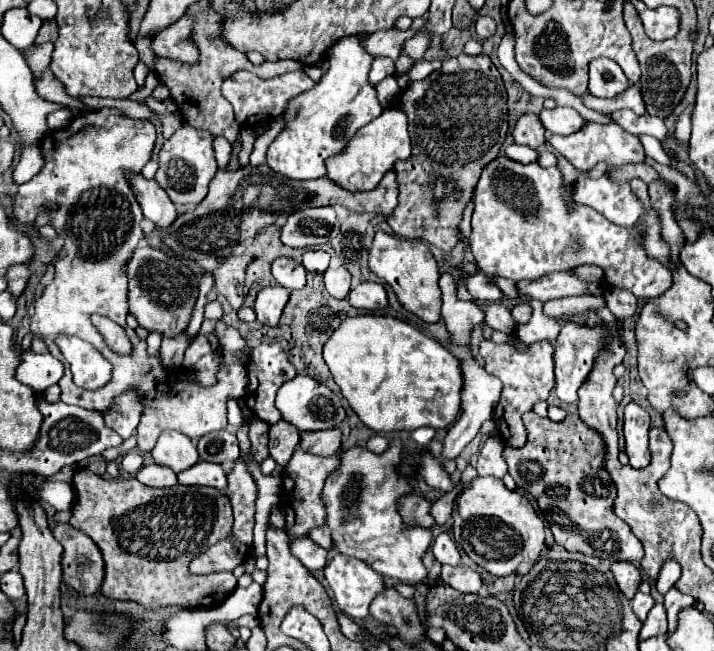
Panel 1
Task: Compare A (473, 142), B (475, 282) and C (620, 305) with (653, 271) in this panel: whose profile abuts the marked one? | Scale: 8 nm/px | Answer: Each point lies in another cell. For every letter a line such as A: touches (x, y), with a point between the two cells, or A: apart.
A: touches (481, 172)
B: touches (486, 275)
C: touches (623, 288)

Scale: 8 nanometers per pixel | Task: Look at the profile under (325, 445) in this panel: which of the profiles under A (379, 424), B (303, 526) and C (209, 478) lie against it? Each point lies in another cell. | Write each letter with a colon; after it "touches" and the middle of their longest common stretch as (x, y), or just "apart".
A: apart
B: touches (318, 455)
C: apart

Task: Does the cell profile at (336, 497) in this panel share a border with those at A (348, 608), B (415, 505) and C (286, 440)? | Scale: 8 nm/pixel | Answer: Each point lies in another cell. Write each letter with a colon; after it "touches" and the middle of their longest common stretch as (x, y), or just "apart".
A: touches (362, 561)
B: touches (402, 517)
C: apart

